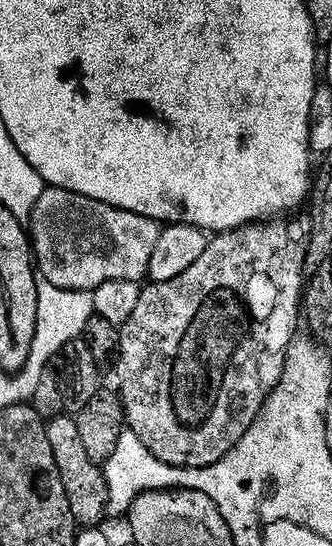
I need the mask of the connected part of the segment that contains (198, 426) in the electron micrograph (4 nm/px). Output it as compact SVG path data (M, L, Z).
M291 216L286 220L268 220L258 224L244 226L241 230L234 232L219 232L208 241L205 252L201 252L201 260L197 260L197 264L193 264L193 268L189 268L189 272L181 272L181 276L177 276L168 282L156 282L154 284L144 285L141 289L141 300L137 300L137 308L133 311L133 316L129 316L129 320L119 331L119 347L117 355L117 365L119 364L119 387L118 393L123 400L123 412L125 415L126 425L141 440L141 444L145 444L145 448L149 448L149 452L153 456L157 456L157 460L161 460L170 466L177 468L205 468L212 466L222 460L223 457L232 450L241 440L241 436L245 436L245 432L249 432L249 428L259 419L259 413L263 410L270 394L279 387L279 381L283 378L285 372L285 364L287 363L287 353L292 342L296 341L297 335L300 333L299 322L301 326L301 307L305 302L305 271L307 269L307 250L311 247L311 220L310 217L295 218L299 216Z

